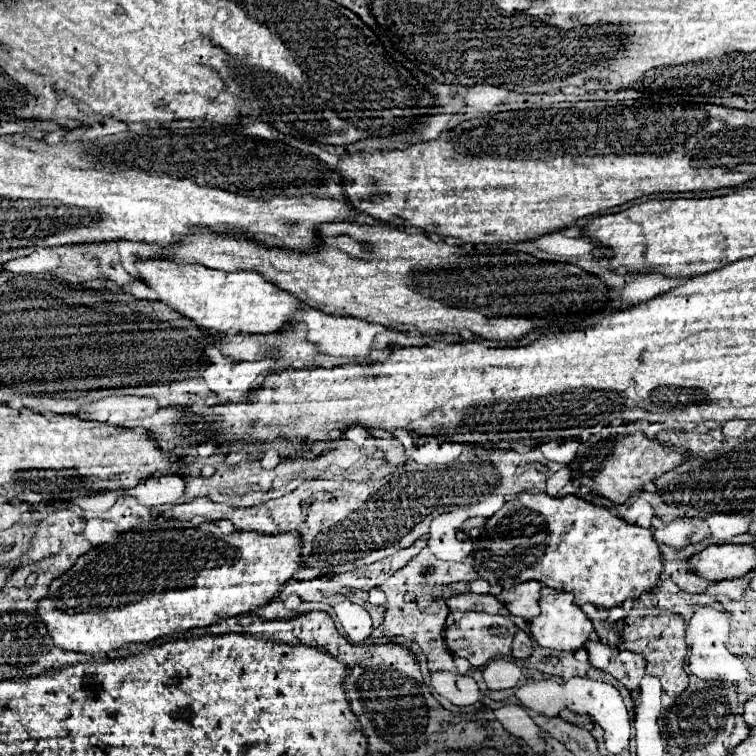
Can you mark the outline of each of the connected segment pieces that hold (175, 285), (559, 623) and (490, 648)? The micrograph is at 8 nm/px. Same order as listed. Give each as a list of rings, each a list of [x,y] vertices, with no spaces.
[[[134,258],[140,280],[156,294],[162,302],[172,306],[182,316],[190,318],[202,328],[246,334],[270,334],[286,328],[290,316],[300,308],[300,300],[288,292],[268,284],[260,274],[254,272],[224,272],[204,268],[204,264],[180,264],[168,258]]]
[[[554,592],[540,598],[540,616],[530,620],[530,632],[534,640],[550,650],[566,650],[576,652],[586,644],[586,640],[594,634],[594,626],[590,618],[582,612],[582,608],[574,602],[574,594],[570,592]]]
[[[466,612],[462,620],[458,620],[452,628],[446,630],[446,646],[454,656],[470,660],[472,666],[480,668],[486,666],[488,660],[498,656],[510,656],[512,654],[512,640],[516,634],[516,626],[508,616],[492,616],[492,614],[480,614],[480,612]]]

